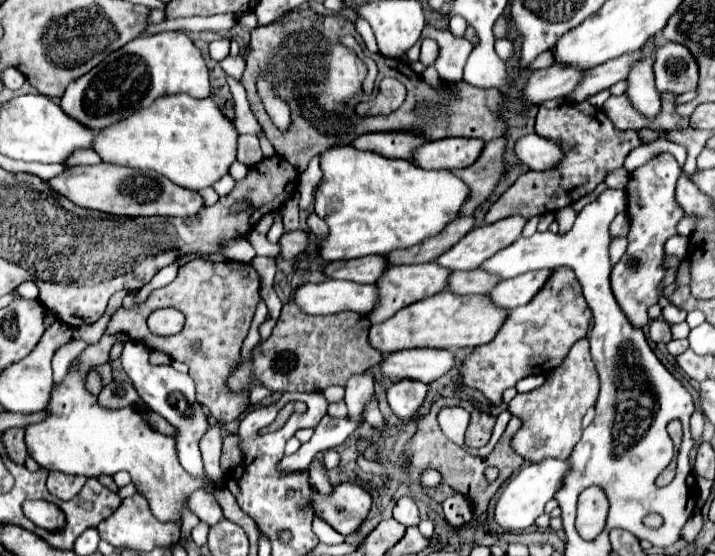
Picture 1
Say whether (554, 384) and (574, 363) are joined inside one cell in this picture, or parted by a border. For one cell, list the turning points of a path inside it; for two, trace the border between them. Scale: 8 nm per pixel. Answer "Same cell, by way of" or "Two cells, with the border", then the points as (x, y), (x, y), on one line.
Same cell, by way of (560, 371)

